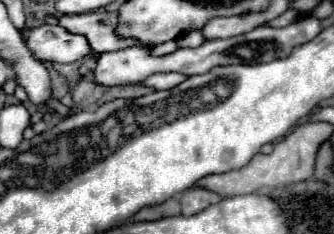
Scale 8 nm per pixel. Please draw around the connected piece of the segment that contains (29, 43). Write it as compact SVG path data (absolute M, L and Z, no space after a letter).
M52 24L26 28L24 30L24 44L26 44L26 48L30 48L32 56L38 62L76 62L76 60L80 60L80 58L84 58L86 54L92 52L90 46L88 46L88 40L84 36L70 34L62 26L52 26Z

